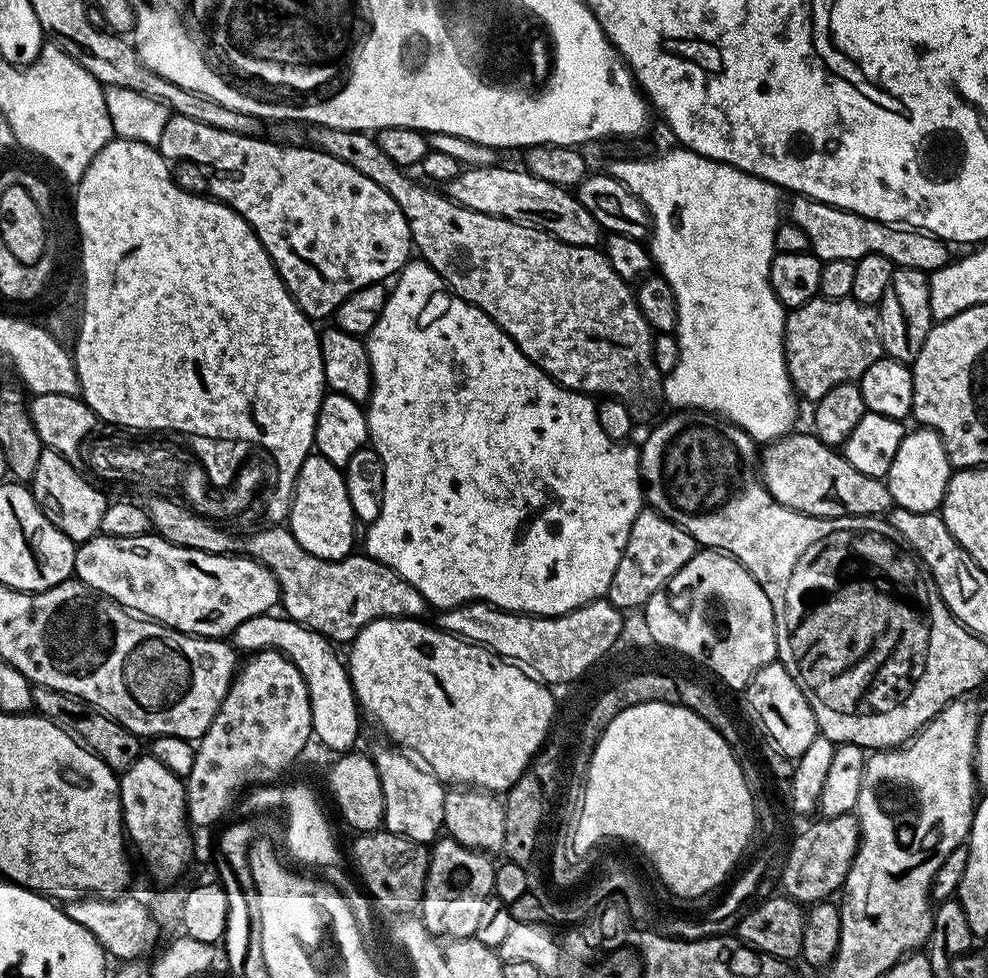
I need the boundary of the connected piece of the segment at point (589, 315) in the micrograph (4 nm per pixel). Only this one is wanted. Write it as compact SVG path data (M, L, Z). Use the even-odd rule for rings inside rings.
M288 122L273 128L276 128L272 133L270 132L273 141L283 142L289 146L304 146L309 144L319 152L325 152L334 158L338 158L342 162L346 162L346 166L354 166L362 174L366 174L366 178L378 182L378 186L382 186L382 190L386 190L390 194L390 198L394 198L398 202L402 214L406 214L406 222L410 226L412 242L419 259L425 260L430 267L443 278L445 285L447 285L455 295L460 296L466 302L473 304L478 310L482 310L486 313L487 316L517 344L522 350L522 354L526 354L526 358L530 358L530 362L537 364L537 366L539 366L549 378L555 380L561 388L568 388L571 392L582 392L585 394L597 394L596 392L601 392L599 394L601 397L622 402L622 406L626 406L626 410L630 410L633 421L636 422L652 419L652 421L655 421L657 417L661 415L660 404L662 405L662 401L664 400L664 376L658 370L658 366L654 362L654 333L652 327L648 325L646 318L642 314L642 310L638 306L633 285L626 283L618 274L614 274L614 266L610 266L608 257L604 255L599 247L583 248L582 246L574 246L573 244L567 244L558 238L554 238L549 232L534 230L530 226L518 226L518 222L510 222L506 218L494 218L490 214L478 214L478 210L466 210L448 199L443 191L437 190L427 183L424 183L424 185L419 184L416 180L411 180L411 178L408 177L411 175L409 175L405 169L397 166L396 163L384 153L382 146L378 146L375 135L366 132L355 132L354 130L331 128L330 126L322 126L321 124L314 124L308 129L305 129L305 127L298 122Z

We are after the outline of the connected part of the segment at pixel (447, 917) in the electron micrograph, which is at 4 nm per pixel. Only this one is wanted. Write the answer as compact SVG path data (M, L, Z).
M439 837L429 851L427 884L421 900L420 917L432 936L471 939L484 902L493 895L495 861L479 849L462 846L452 837Z

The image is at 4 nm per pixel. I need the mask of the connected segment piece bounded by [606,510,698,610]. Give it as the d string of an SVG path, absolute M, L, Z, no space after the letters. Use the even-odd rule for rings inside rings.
M642 510L638 518L634 518L634 526L622 550L622 562L618 562L618 570L614 570L606 599L621 610L643 609L648 599L656 592L661 592L670 578L674 578L674 574L678 574L678 570L682 570L682 566L686 566L686 562L694 558L697 550L696 540L686 534L686 530L682 530L662 514Z

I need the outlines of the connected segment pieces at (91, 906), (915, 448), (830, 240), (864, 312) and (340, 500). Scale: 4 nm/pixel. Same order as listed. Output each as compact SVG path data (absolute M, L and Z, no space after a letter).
M125 894L115 898L105 898L103 896L85 896L79 900L70 900L63 905L64 913L78 926L86 926L90 934L100 945L104 947L105 953L112 956L116 962L136 962L140 956L162 932L161 925L157 924L152 917L151 907L144 904L133 894Z
M923 426L915 430L917 432L909 431L902 438L902 446L898 446L894 462L890 462L886 483L895 507L916 512L936 512L943 505L948 479L952 477L954 469L948 463L940 435Z
M796 194L791 199L792 205L789 208L787 205L786 208L787 215L788 212L792 215L797 230L808 239L807 247L821 262L825 260L855 262L866 254L882 254L882 258L890 258L895 267L913 268L929 274L949 264L949 245L930 232L907 226L883 224L862 214L854 214L850 210L831 208L829 204L812 200L809 196Z
M817 298L791 309L784 322L784 357L792 387L809 402L821 400L834 386L859 381L875 360L884 356L878 312L854 299Z
M309 454L296 475L296 484L292 487L292 505L286 521L286 527L294 534L294 538L298 538L298 546L302 546L302 550L323 560L340 560L353 551L353 523L350 494L346 494L343 471L334 462L327 460L325 456Z

